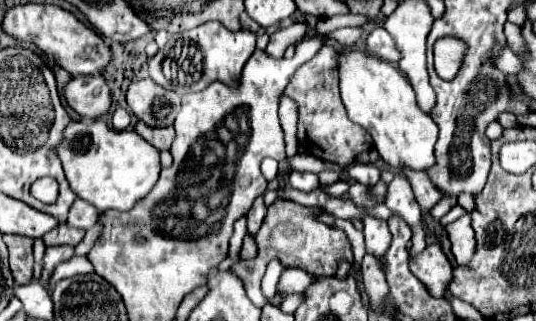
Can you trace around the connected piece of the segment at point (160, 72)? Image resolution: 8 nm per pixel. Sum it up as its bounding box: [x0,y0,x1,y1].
[150,21,256,95]

